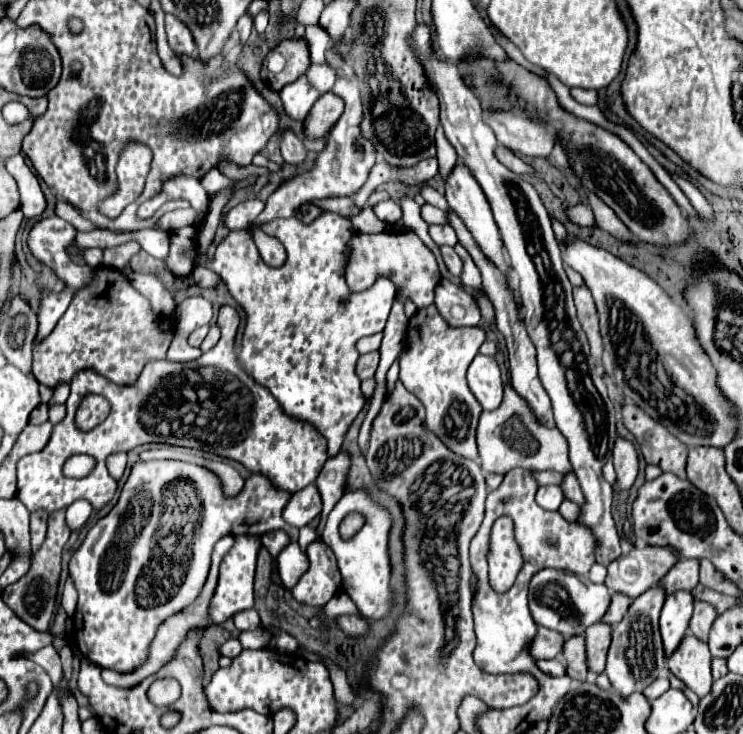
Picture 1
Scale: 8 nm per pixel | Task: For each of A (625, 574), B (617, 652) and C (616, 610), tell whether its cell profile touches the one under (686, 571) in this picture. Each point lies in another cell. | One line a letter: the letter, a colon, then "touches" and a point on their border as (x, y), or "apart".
A: touches (669, 570)
B: touches (663, 587)
C: apart

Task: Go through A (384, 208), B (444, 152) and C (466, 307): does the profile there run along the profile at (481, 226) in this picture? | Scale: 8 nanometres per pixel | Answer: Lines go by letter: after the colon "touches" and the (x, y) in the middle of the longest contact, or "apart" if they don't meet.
A: apart
B: touches (451, 170)
C: apart

